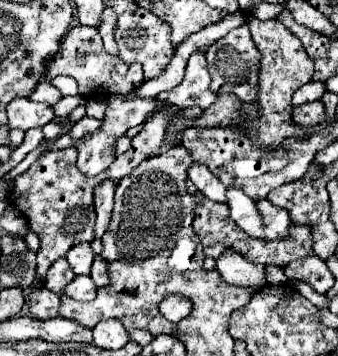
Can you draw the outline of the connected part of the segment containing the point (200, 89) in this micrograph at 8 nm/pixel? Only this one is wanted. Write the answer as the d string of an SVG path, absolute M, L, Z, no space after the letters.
M193 55L185 69L185 79L171 91L161 93L159 99L173 101L173 105L179 105L181 109L187 107L199 107L209 109L213 103L217 103L217 95L209 89L209 71L205 63L205 55Z

